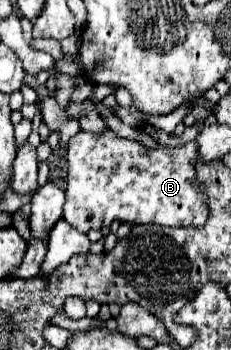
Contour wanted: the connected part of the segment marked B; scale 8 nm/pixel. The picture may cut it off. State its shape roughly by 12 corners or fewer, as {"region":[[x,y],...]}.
{"region":[[78,132],[64,220],[200,228],[196,142]]}

